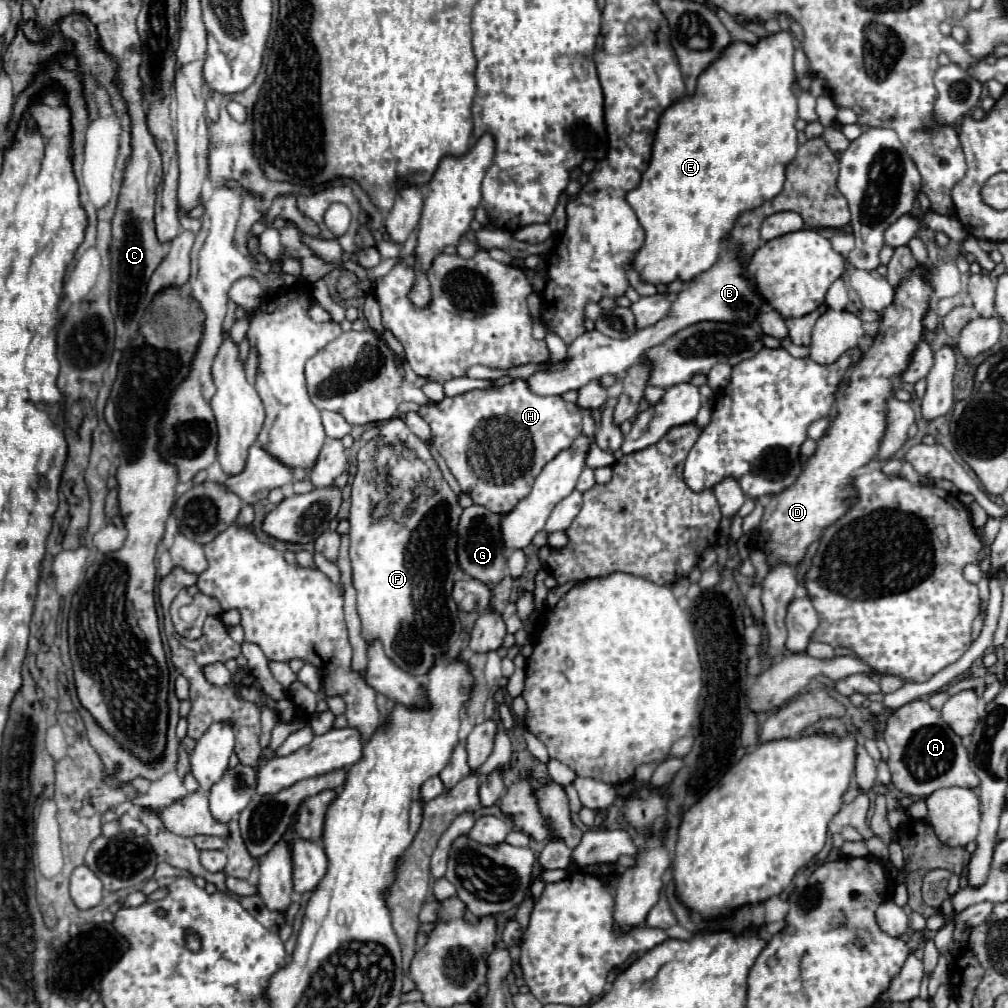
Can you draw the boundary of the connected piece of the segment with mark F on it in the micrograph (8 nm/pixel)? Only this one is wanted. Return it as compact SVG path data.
M399 417L385 421L385 425L381 425L383 435L371 439L369 443L365 443L365 447L357 453L357 475L353 481L353 491L351 491L351 515L349 515L349 537L351 537L351 549L349 549L349 557L351 557L351 567L353 567L353 587L357 589L357 613L361 619L361 635L365 639L367 645L371 645L373 641L381 641L385 655L395 661L401 669L409 671L411 675L417 677L425 677L431 667L435 665L437 657L441 657L443 653L449 651L453 641L459 641L461 637L461 619L459 619L459 611L457 605L453 601L453 583L455 583L455 571L459 571L457 565L457 525L459 525L459 517L463 513L463 507L457 503L457 493L447 485L447 481L441 475L441 469L437 465L437 461L433 459L433 455L429 453L429 447L425 441L419 441L419 437L415 437L411 433L411 429L407 427L407 423Z

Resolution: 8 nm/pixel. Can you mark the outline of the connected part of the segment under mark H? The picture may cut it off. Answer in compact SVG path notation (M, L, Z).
M515 379L503 387L475 389L463 395L445 397L439 403L421 405L419 415L431 425L435 433L435 447L447 461L447 467L457 477L463 493L471 493L475 505L487 507L491 513L509 513L533 487L535 477L541 469L555 459L561 451L571 449L573 441L583 435L581 429L581 409L575 403L563 401L563 397L541 397L531 393L525 379Z

